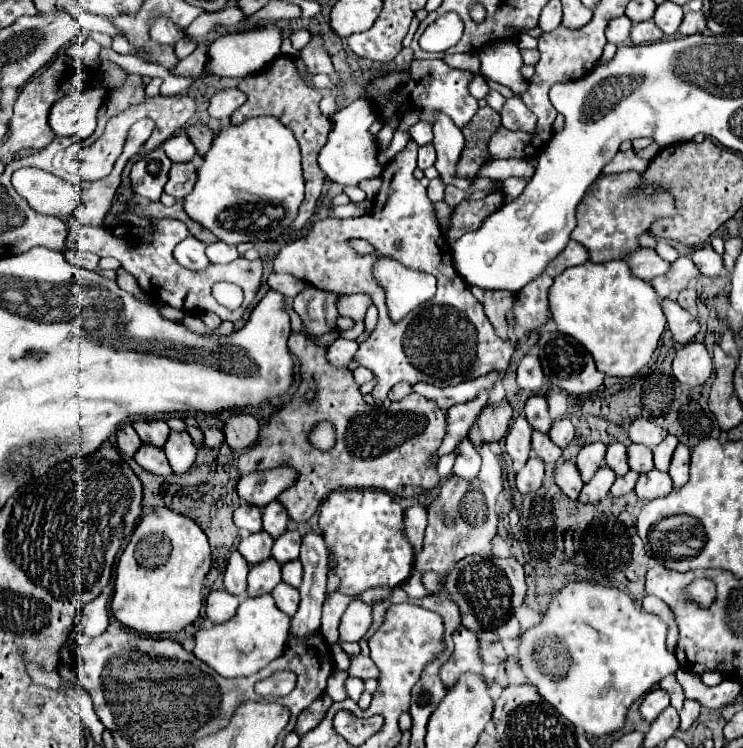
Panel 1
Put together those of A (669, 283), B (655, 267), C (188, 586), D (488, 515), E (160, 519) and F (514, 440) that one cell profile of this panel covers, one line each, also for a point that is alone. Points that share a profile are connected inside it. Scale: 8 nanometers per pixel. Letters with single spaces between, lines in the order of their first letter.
A
B
C E
D
F

